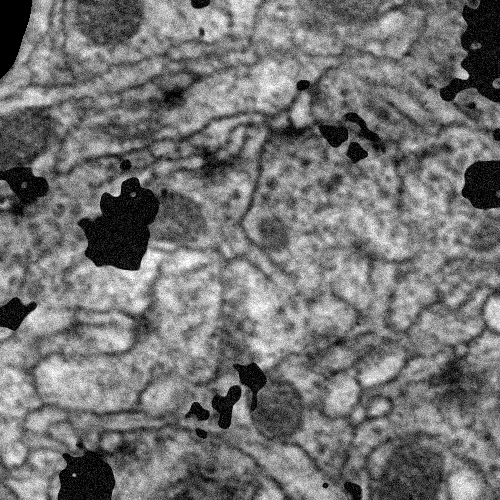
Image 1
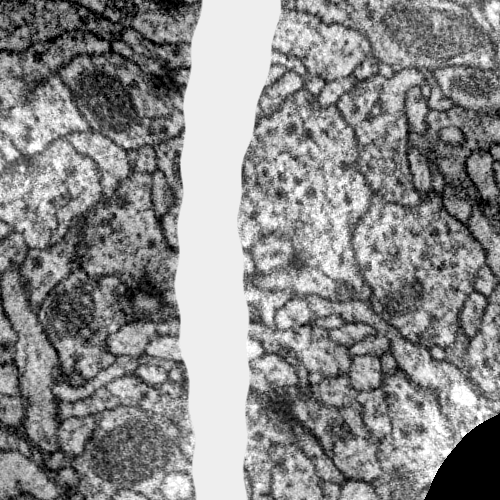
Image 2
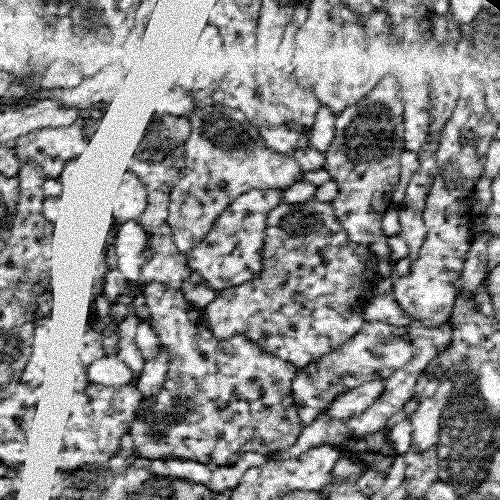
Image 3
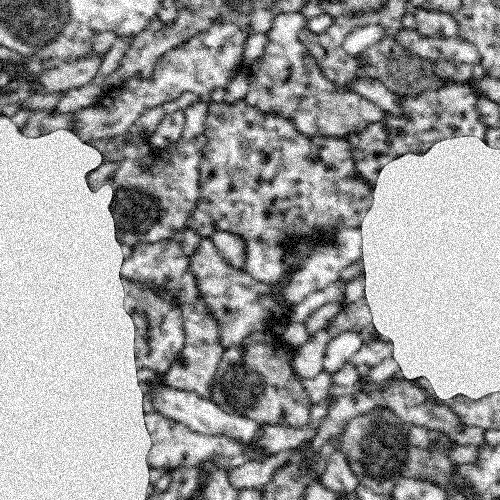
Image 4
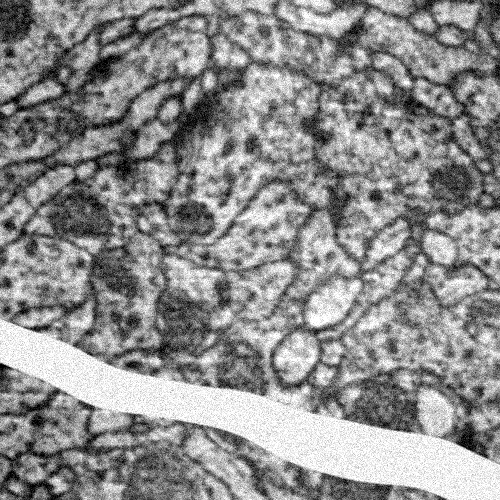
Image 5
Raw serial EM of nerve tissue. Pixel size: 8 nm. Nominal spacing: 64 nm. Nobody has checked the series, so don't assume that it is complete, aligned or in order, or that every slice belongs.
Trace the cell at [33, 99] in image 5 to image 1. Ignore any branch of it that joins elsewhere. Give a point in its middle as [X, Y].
[108, 101]

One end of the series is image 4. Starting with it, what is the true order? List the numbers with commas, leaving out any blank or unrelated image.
4, 2, 1, 3, 5

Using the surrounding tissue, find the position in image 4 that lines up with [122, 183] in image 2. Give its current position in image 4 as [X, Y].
[186, 265]

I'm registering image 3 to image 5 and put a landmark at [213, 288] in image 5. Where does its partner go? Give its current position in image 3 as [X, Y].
[229, 175]

